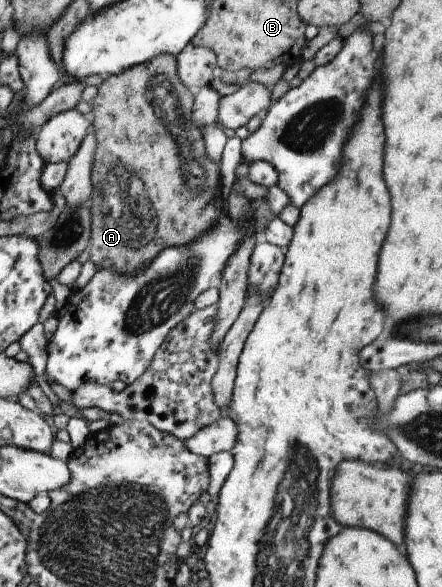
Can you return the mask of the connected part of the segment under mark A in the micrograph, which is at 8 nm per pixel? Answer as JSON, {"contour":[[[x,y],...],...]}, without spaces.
{"contour":[[[160,54],[125,69],[116,75],[106,75],[102,82],[96,86],[97,92],[92,99],[92,110],[90,114],[91,124],[94,128],[96,147],[94,150],[94,162],[91,165],[90,181],[93,185],[90,193],[90,240],[89,260],[97,269],[112,268],[120,273],[130,275],[135,269],[146,265],[152,258],[167,247],[185,245],[202,235],[215,220],[203,220],[203,218],[217,218],[215,210],[211,208],[210,196],[214,194],[212,186],[218,182],[218,166],[204,155],[202,147],[202,130],[197,129],[190,120],[190,110],[194,99],[194,93],[185,88],[178,79],[176,73],[176,57],[168,54]]]}

